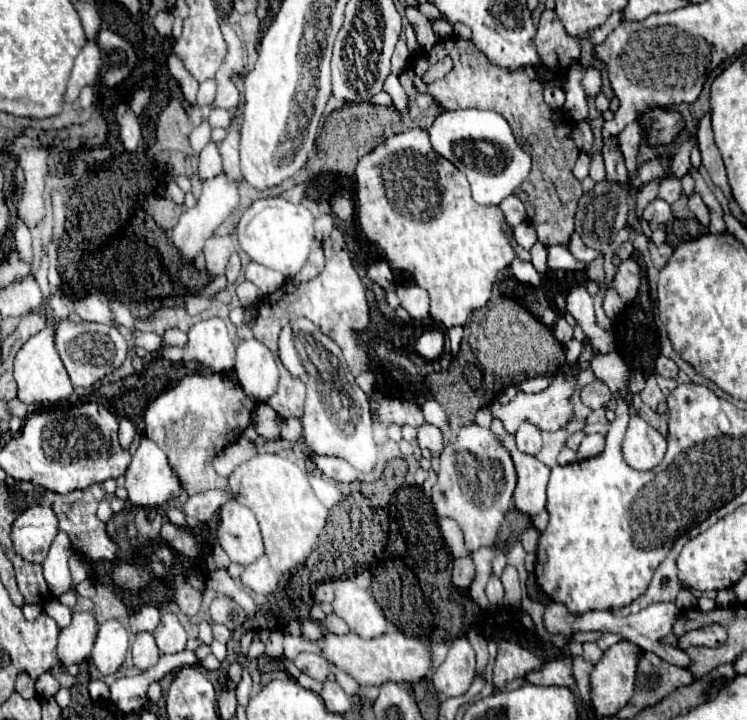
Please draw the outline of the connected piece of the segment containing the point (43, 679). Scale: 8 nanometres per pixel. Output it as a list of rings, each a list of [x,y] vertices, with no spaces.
[[[47,673],[47,675],[41,675],[37,679],[35,689],[37,689],[39,695],[55,695],[61,689],[61,685],[59,685],[59,681],[51,673]]]

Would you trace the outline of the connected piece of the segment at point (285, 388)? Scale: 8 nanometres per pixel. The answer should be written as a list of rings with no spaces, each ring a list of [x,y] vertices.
[[[279,363],[281,379],[279,379],[279,391],[267,401],[283,419],[287,417],[301,417],[303,415],[303,399],[305,399],[305,387],[299,379],[291,377],[289,371]]]

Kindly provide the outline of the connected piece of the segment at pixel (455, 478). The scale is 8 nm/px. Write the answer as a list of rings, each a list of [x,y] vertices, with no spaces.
[[[473,423],[463,427],[453,443],[445,445],[441,453],[439,479],[433,485],[431,499],[439,517],[457,521],[463,531],[467,549],[477,551],[481,547],[495,547],[501,523],[515,505],[515,487],[517,471],[511,453],[491,429],[483,429]]]

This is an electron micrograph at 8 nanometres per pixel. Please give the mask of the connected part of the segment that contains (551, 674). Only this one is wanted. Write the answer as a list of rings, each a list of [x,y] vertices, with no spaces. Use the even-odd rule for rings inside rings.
[[[561,657],[557,661],[545,663],[539,671],[533,671],[525,677],[527,683],[531,685],[539,685],[539,687],[573,687],[575,679],[573,679],[573,671],[571,671],[571,659],[569,657]]]

